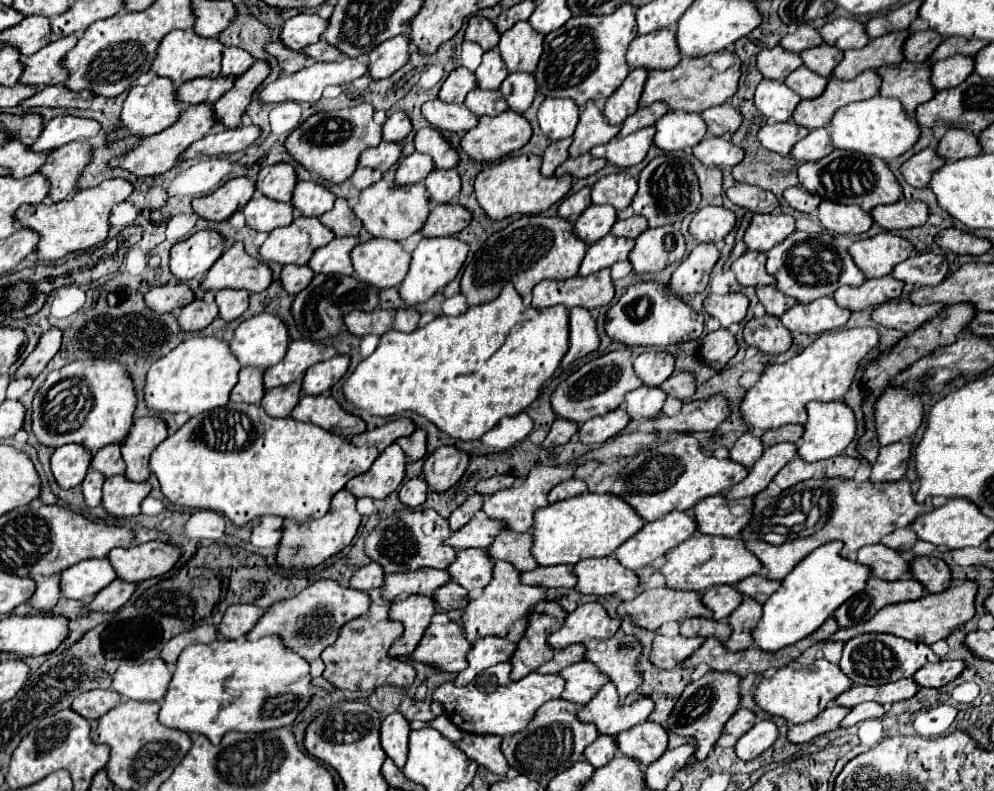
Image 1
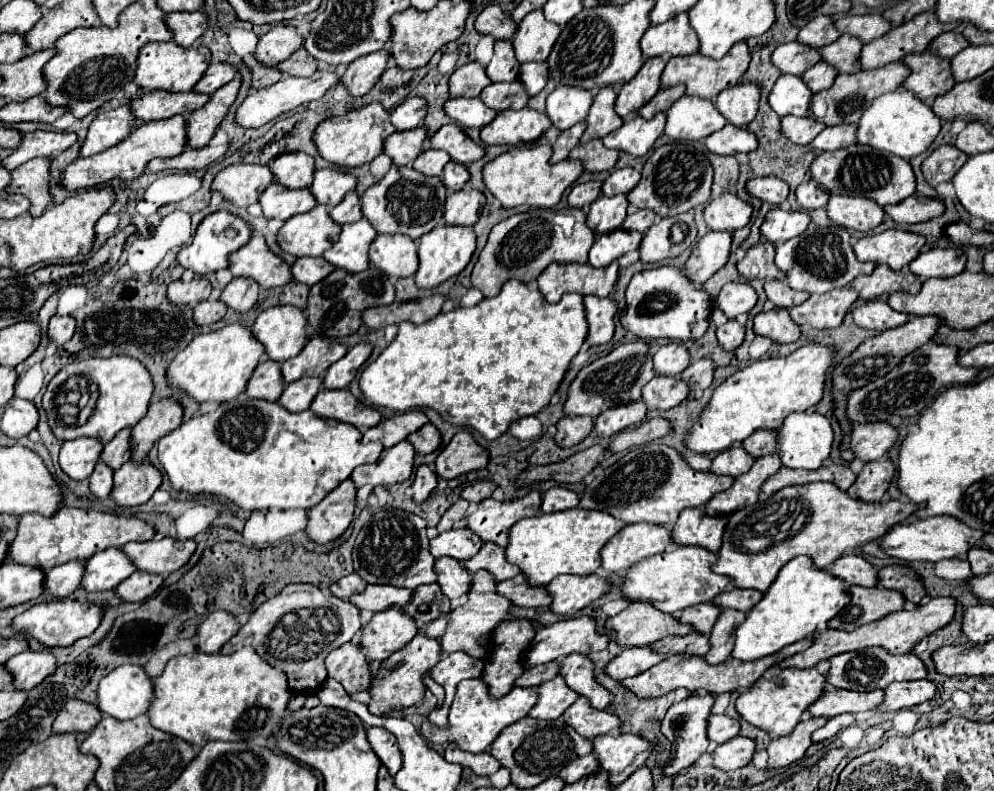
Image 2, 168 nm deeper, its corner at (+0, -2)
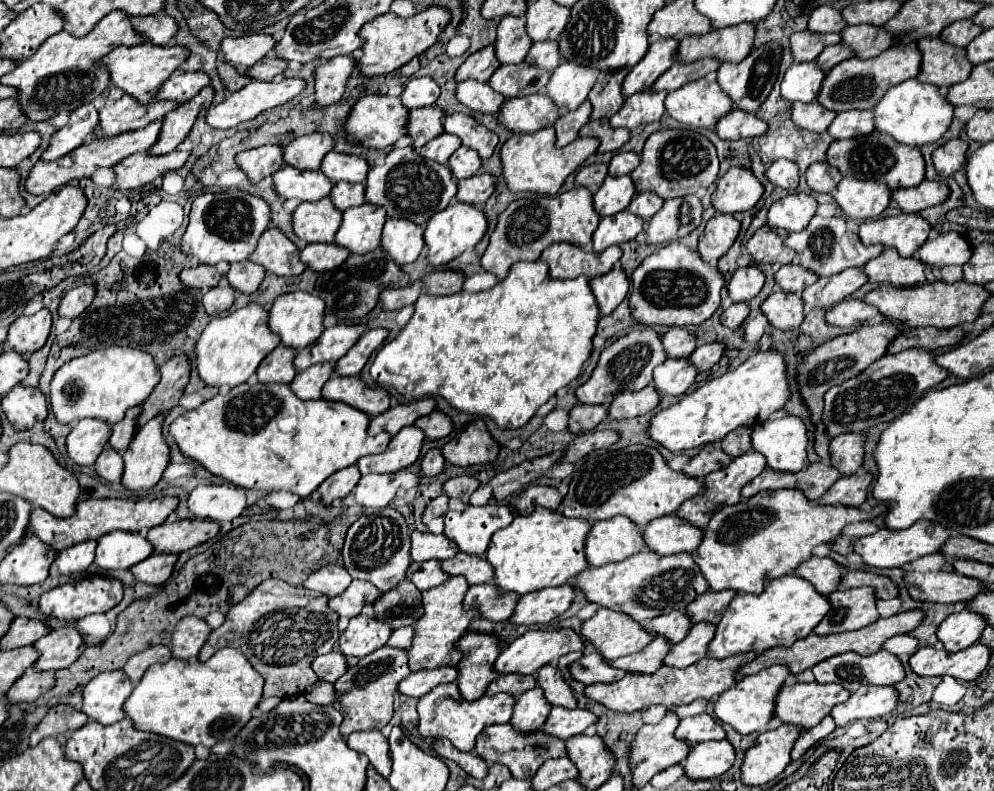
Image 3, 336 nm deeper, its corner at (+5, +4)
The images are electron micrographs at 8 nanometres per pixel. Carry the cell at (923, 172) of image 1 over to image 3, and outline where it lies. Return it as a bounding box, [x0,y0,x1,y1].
[933,138,967,178]

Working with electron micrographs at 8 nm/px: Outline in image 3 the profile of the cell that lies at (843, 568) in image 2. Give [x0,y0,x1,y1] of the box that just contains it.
[797,556,847,596]

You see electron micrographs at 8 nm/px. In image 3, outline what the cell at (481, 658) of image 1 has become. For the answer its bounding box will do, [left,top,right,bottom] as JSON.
[399,666,457,698]

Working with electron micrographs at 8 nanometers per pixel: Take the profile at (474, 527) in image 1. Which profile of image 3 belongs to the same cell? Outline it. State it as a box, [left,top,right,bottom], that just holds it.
[411,532,459,562]

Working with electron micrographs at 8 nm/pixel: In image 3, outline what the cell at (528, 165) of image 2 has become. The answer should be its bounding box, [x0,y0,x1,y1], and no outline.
[501,128,599,196]

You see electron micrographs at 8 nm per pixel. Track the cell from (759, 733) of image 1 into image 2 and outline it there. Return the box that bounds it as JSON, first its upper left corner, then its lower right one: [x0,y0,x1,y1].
[712,736,754,770]

